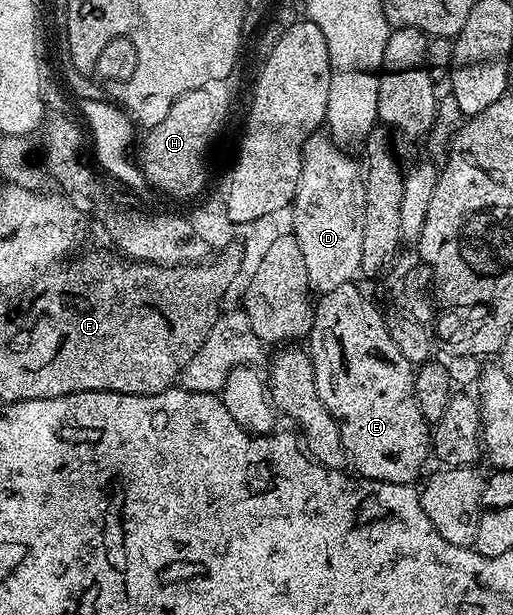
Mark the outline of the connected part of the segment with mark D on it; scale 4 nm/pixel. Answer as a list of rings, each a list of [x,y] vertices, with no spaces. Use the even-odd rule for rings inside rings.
[[[328,133],[311,135],[302,149],[298,189],[292,198],[291,230],[302,245],[308,285],[313,292],[338,289],[361,274],[362,231],[366,221],[366,193],[362,167],[347,155],[345,148]]]

